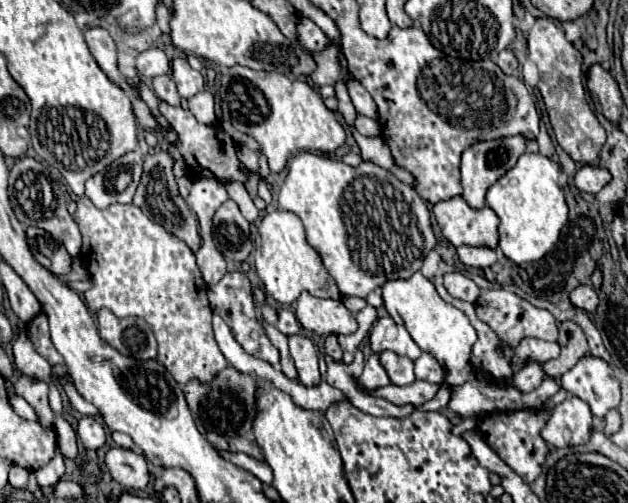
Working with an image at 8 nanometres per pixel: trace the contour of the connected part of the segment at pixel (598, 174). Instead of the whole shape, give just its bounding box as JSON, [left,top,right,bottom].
[575,164,611,194]

